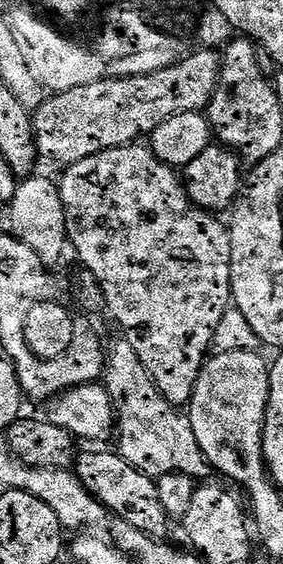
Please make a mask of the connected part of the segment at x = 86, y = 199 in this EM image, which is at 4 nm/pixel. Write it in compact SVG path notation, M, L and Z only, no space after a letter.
M144 143L120 145L110 151L102 151L98 155L90 155L78 163L67 166L63 170L64 178L59 178L58 184L61 193L62 206L65 208L66 227L68 228L67 240L71 248L76 248L80 261L85 265L87 272L96 280L102 294L103 304L108 304L110 312L116 316L118 324L124 328L123 336L134 347L138 359L142 359L142 367L152 377L152 382L162 391L162 395L171 405L184 407L189 404L194 395L195 383L198 382L199 373L203 369L204 362L213 348L212 340L218 330L222 317L233 304L232 276L230 275L230 263L232 262L232 248L230 247L229 226L219 221L215 212L199 209L188 197L184 190L184 182L181 174L173 166L162 163Z

